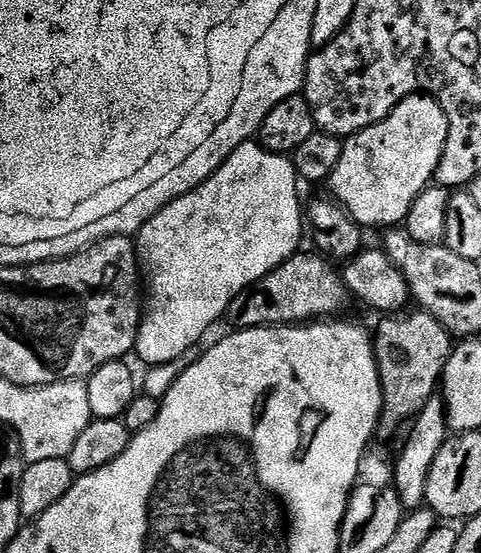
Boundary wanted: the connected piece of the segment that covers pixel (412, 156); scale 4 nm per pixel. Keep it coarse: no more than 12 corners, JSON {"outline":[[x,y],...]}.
{"outline":[[405,96],[329,175],[362,229],[404,225],[437,175],[447,118]]}

